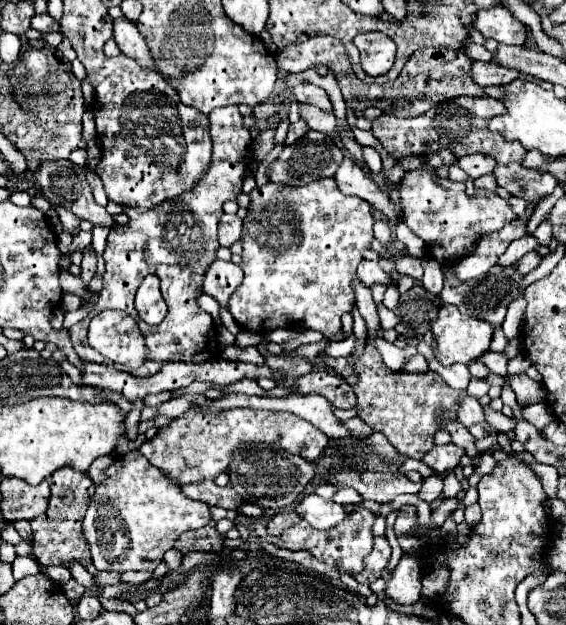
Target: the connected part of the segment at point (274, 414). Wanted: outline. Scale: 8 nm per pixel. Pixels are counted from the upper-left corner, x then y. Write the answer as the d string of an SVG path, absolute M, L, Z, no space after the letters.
M191 409L189 413L173 419L171 425L161 429L155 439L145 441L139 451L149 459L151 465L165 471L165 475L169 475L169 479L173 479L177 485L185 485L215 479L231 463L233 449L249 443L277 443L313 463L321 457L329 439L323 431L287 411L229 409L221 413L199 413L199 409Z

